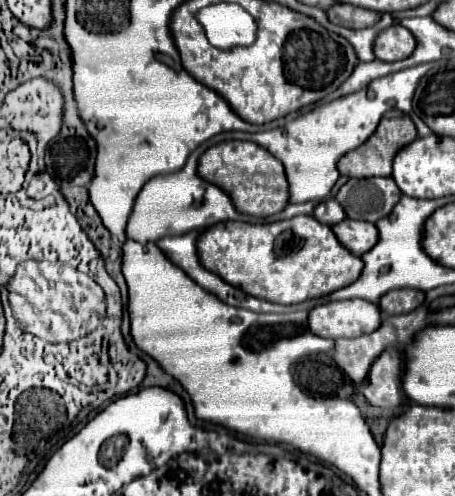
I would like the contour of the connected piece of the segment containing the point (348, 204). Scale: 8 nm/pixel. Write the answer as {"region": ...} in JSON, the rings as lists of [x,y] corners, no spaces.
{"region":[[[372,177],[356,181],[348,179],[340,187],[336,199],[350,219],[378,223],[394,209],[400,195],[392,177]]]}

